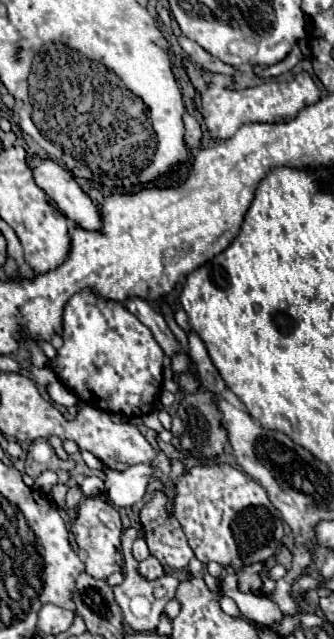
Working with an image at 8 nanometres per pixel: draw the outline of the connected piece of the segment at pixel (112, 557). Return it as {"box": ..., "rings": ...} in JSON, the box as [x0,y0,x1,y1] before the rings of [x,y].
{"box":[72,499,124,579],"rings":[[[86,499],[78,505],[78,517],[72,523],[72,531],[80,549],[88,553],[86,557],[86,573],[96,579],[106,579],[110,573],[120,571],[124,565],[124,557],[120,553],[120,537],[122,537],[122,521],[118,511],[102,501],[102,499]]]}

